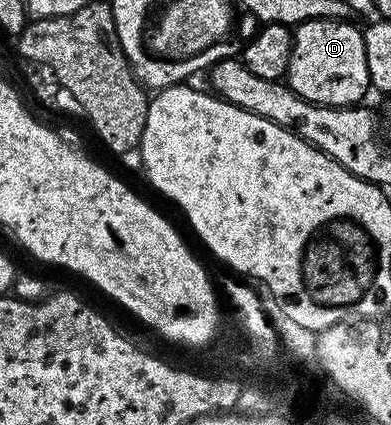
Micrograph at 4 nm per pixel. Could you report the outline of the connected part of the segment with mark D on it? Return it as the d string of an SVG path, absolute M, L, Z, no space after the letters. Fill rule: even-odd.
M313 19L294 26L291 34L291 54L285 84L301 99L312 101L315 105L333 105L336 107L355 107L371 89L369 63L365 63L365 39L360 26L350 25L347 19Z

